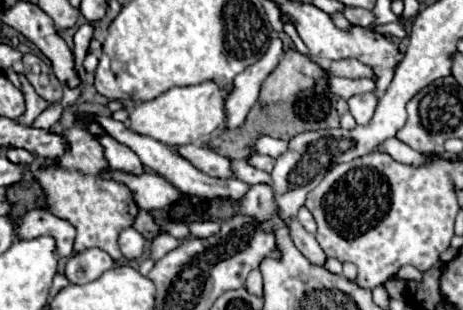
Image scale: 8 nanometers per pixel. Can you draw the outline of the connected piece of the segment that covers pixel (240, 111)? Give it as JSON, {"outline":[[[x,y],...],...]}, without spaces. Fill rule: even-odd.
{"outline":[[[281,38],[271,40],[269,50],[263,54],[259,62],[243,70],[235,76],[231,82],[231,98],[227,98],[227,126],[239,128],[245,122],[247,112],[259,98],[259,90],[263,80],[269,76],[269,72],[279,64],[283,56],[283,42]]]}

